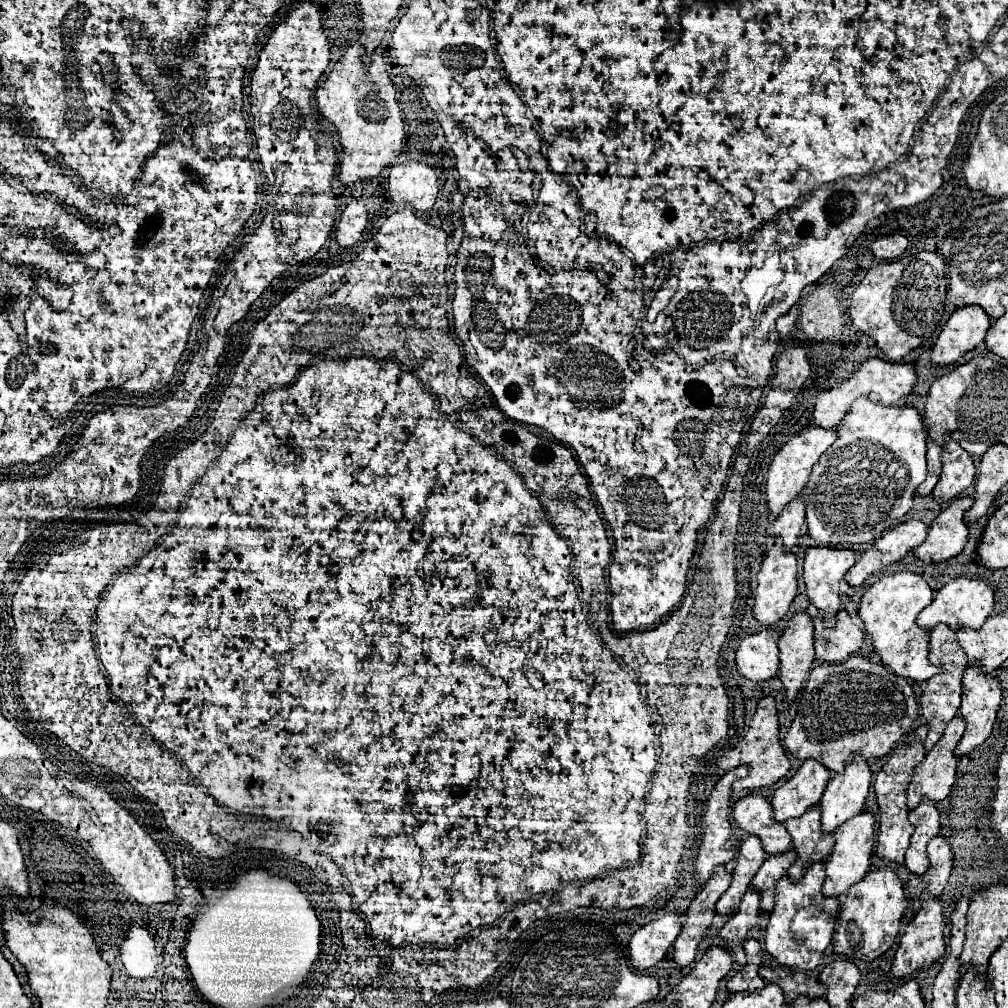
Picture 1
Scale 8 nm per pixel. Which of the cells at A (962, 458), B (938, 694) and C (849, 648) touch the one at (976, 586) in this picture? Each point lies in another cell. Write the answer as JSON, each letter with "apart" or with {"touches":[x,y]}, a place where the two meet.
{"A":"apart","B":{"touches":[945,625]},"C":"apart"}

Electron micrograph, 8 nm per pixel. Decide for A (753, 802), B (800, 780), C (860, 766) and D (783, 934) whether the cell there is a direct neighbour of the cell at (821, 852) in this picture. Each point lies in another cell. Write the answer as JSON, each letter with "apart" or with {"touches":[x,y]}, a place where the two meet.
{"A":{"touches":[789,835]},"B":{"touches":[802,813]},"C":{"touches":[821,822]},"D":{"touches":[804,871]}}

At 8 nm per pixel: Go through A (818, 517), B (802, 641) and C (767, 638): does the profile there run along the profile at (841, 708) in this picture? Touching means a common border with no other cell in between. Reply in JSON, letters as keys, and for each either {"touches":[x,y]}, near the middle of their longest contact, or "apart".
{"A":"apart","B":{"touches":[808,674]},"C":"apart"}

